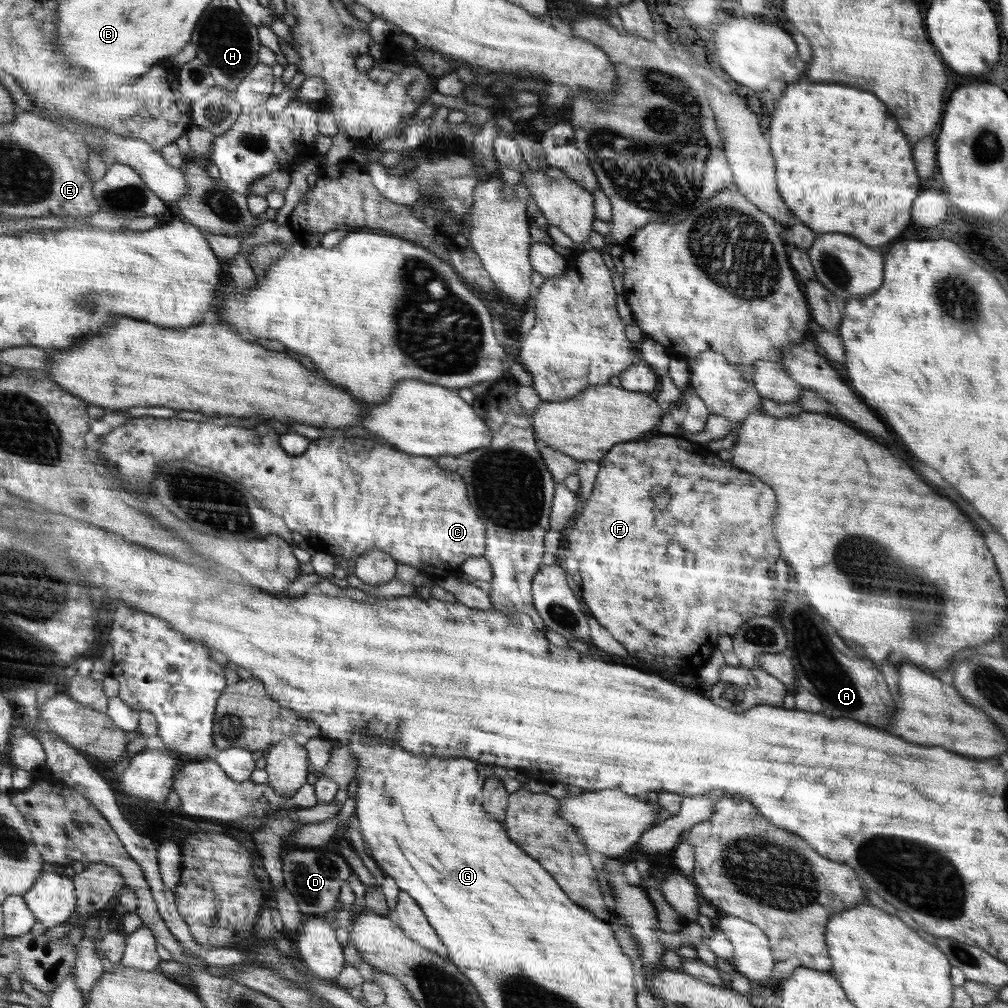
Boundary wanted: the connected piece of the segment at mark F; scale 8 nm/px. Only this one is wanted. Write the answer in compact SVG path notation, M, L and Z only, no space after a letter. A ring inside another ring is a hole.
M654 435L644 441L630 441L615 444L599 462L599 471L595 479L590 498L584 501L578 518L574 520L575 527L568 529L565 536L568 539L568 550L580 564L582 576L582 596L588 604L592 616L612 636L628 650L630 656L644 660L646 664L663 664L660 668L680 668L679 672L698 672L717 650L718 636L728 634L733 636L747 620L755 616L777 616L776 610L780 602L774 598L774 566L780 558L778 542L772 534L772 514L776 512L776 498L768 484L760 482L754 474L748 474L732 464L731 460L722 460L716 451L709 446L693 443L681 435Z

